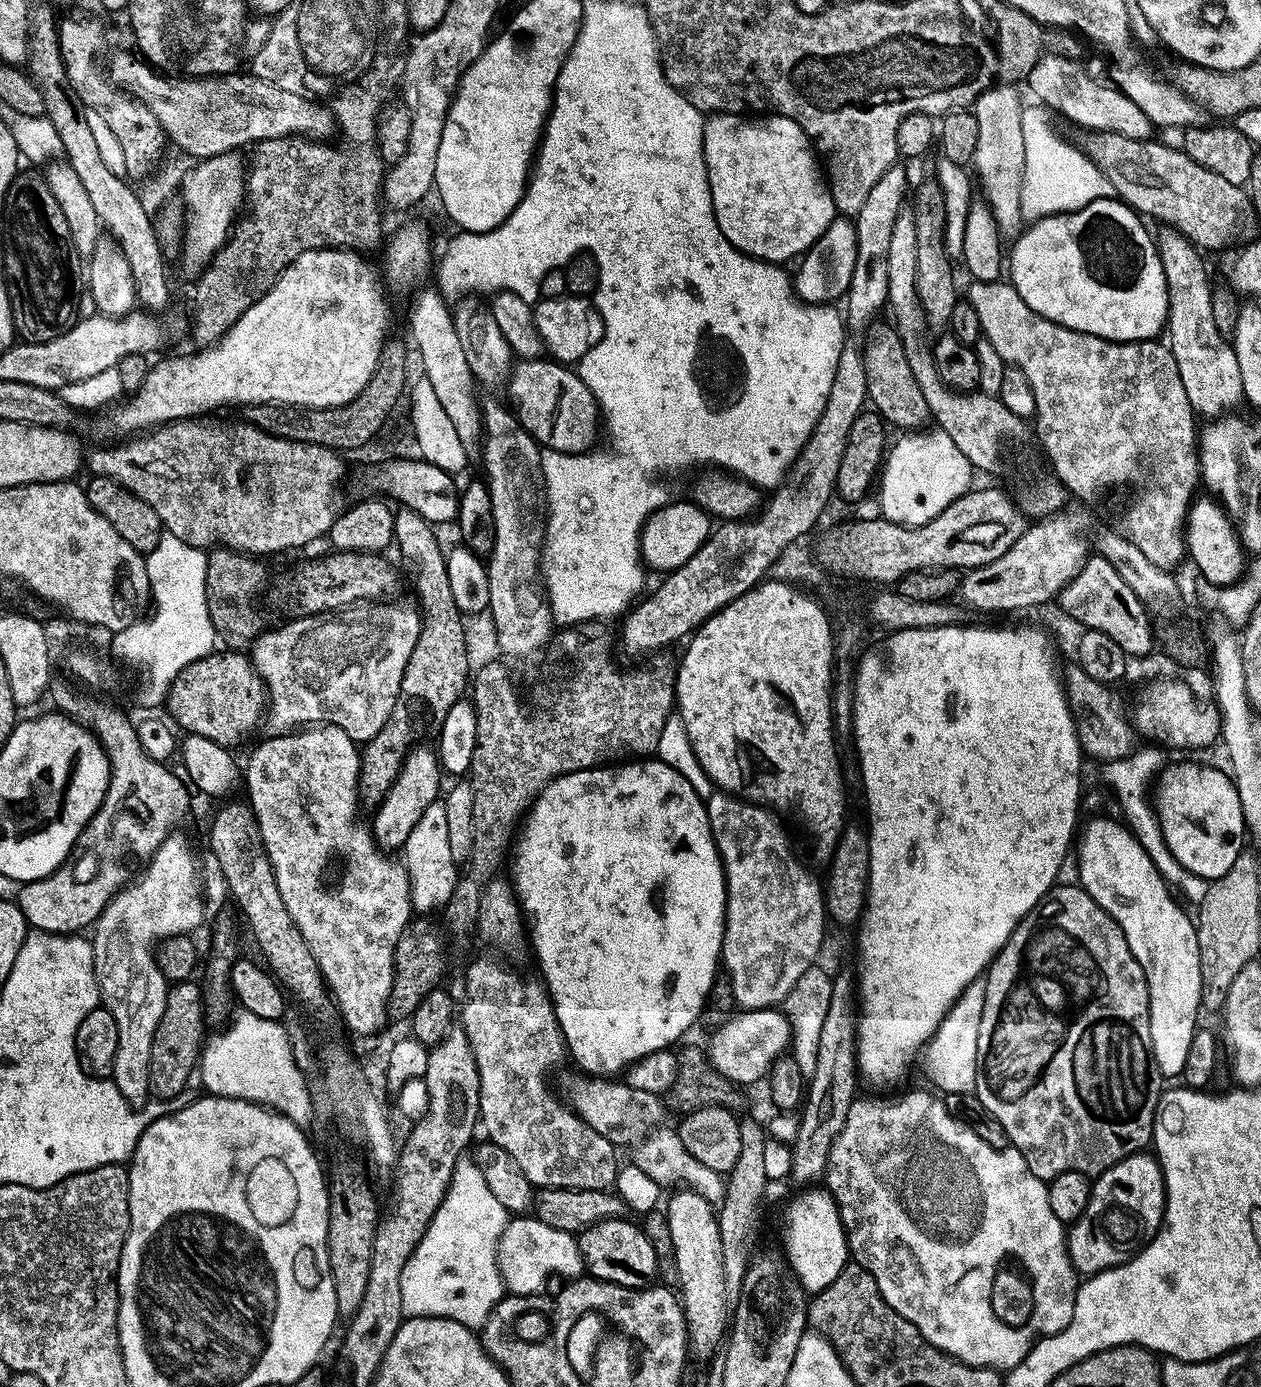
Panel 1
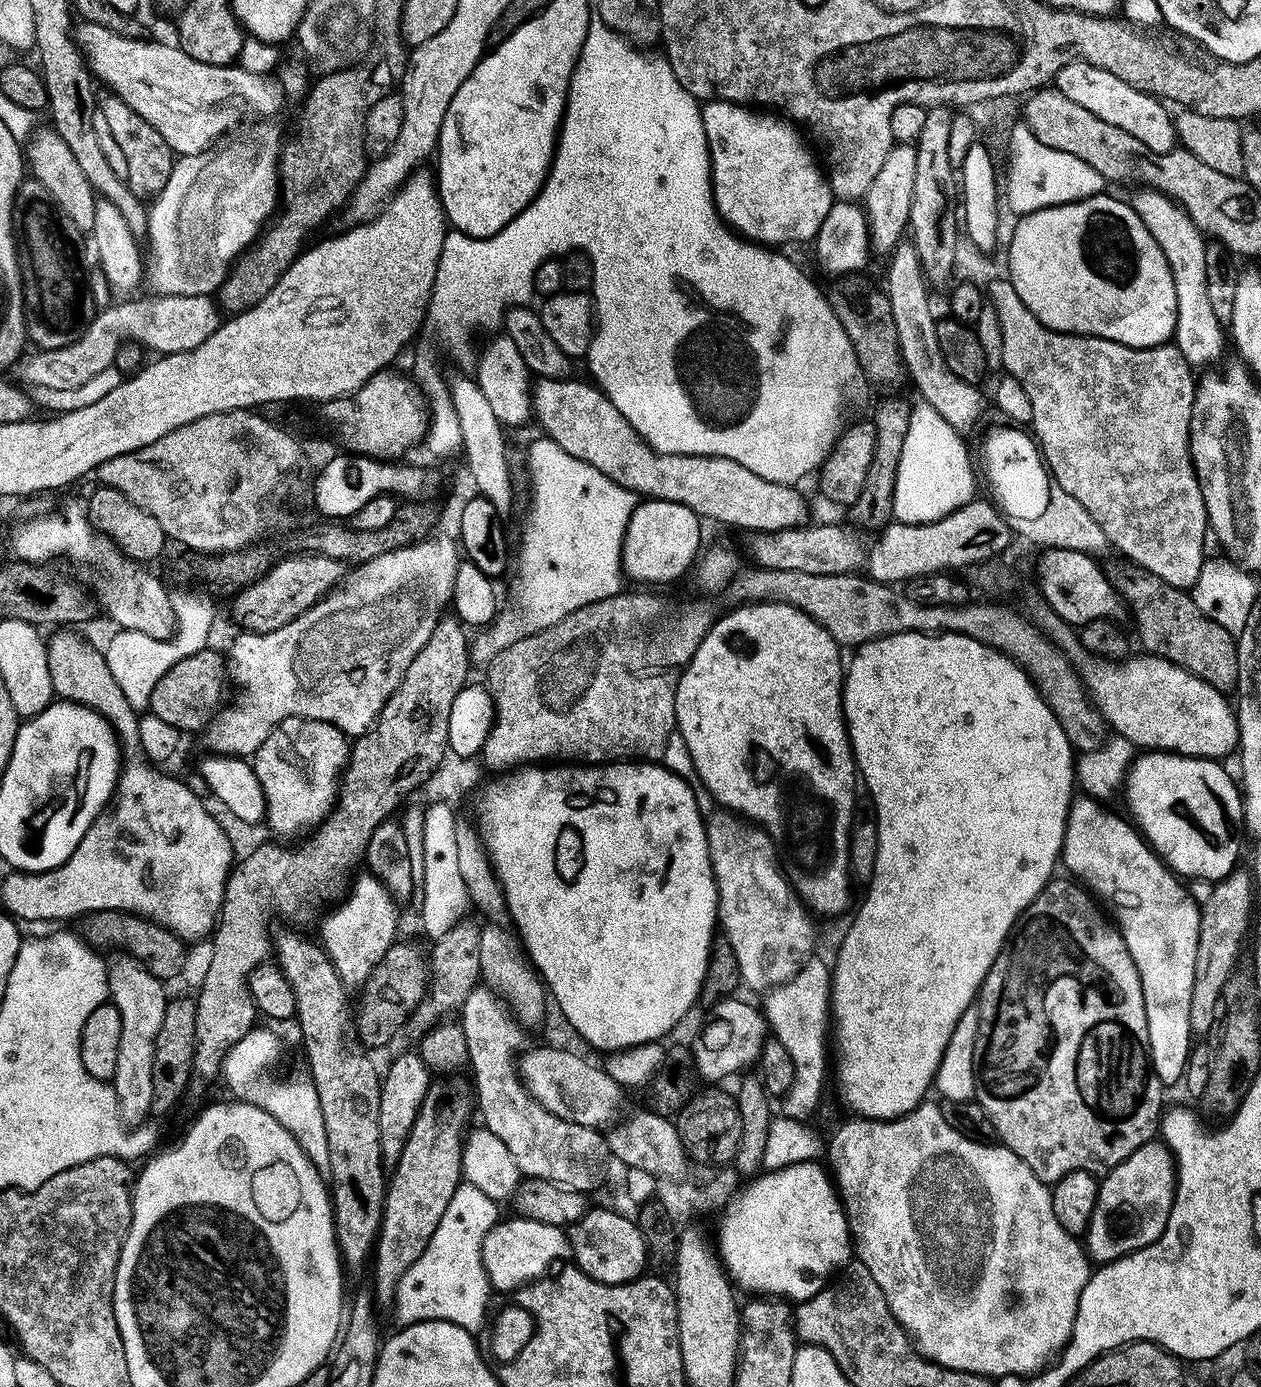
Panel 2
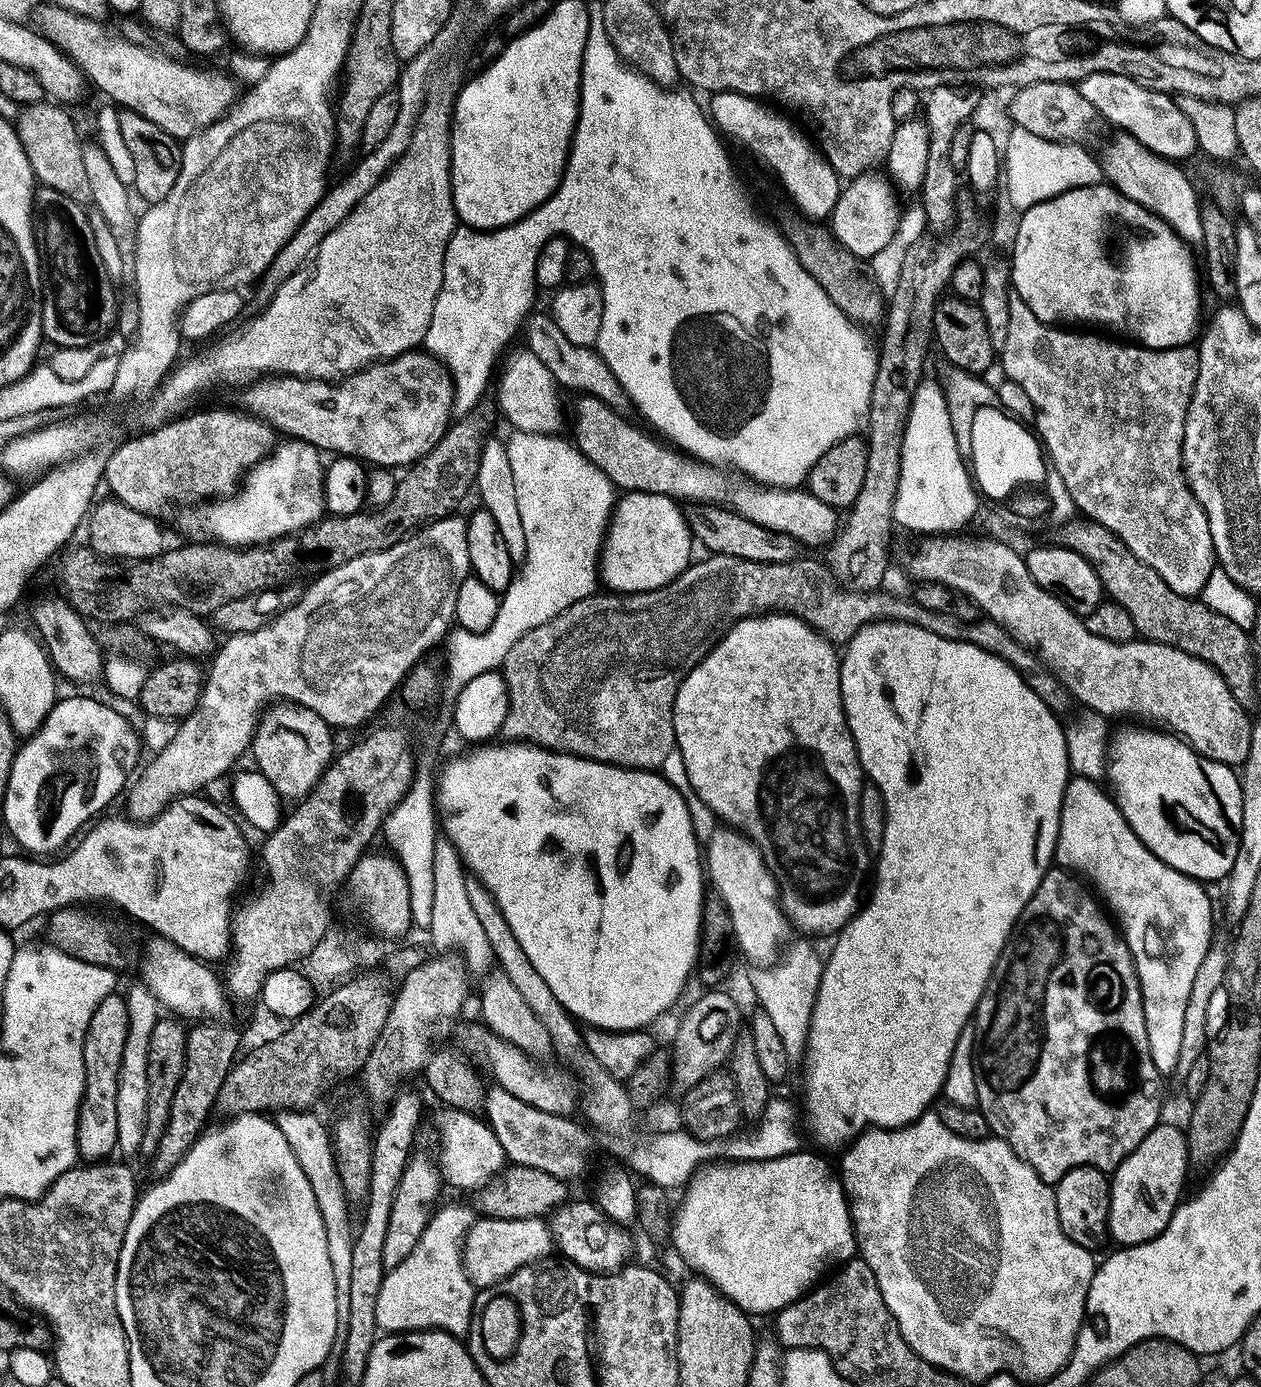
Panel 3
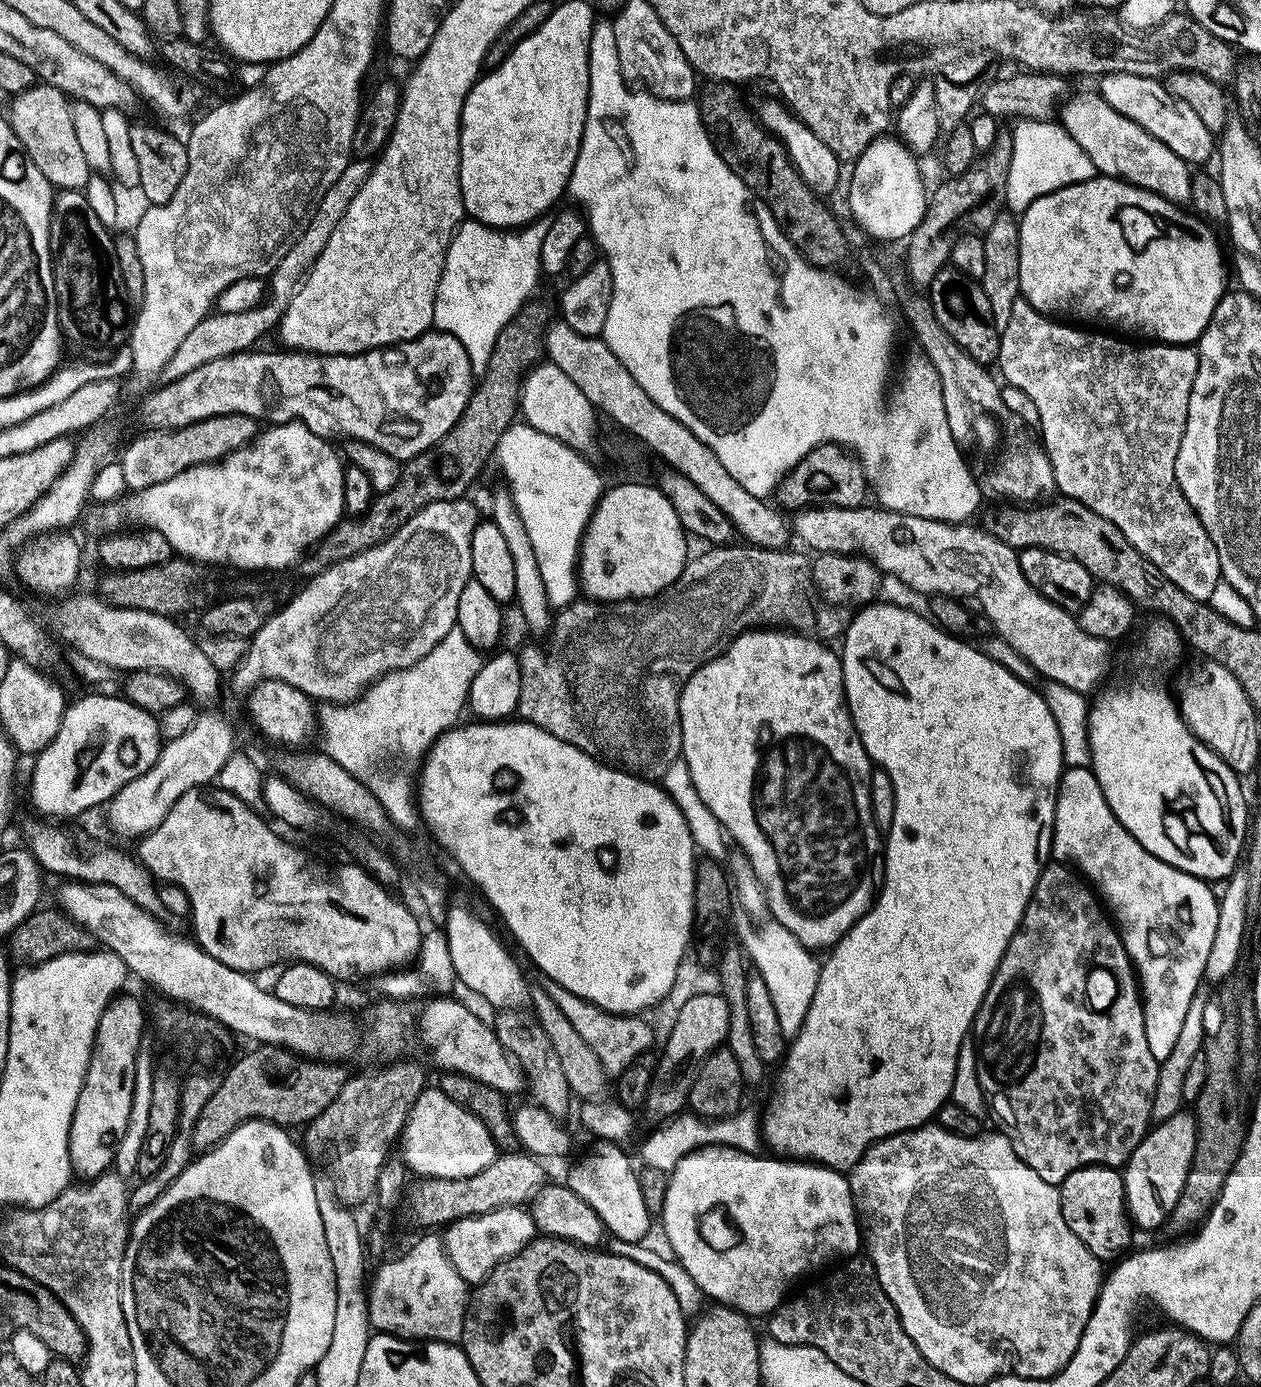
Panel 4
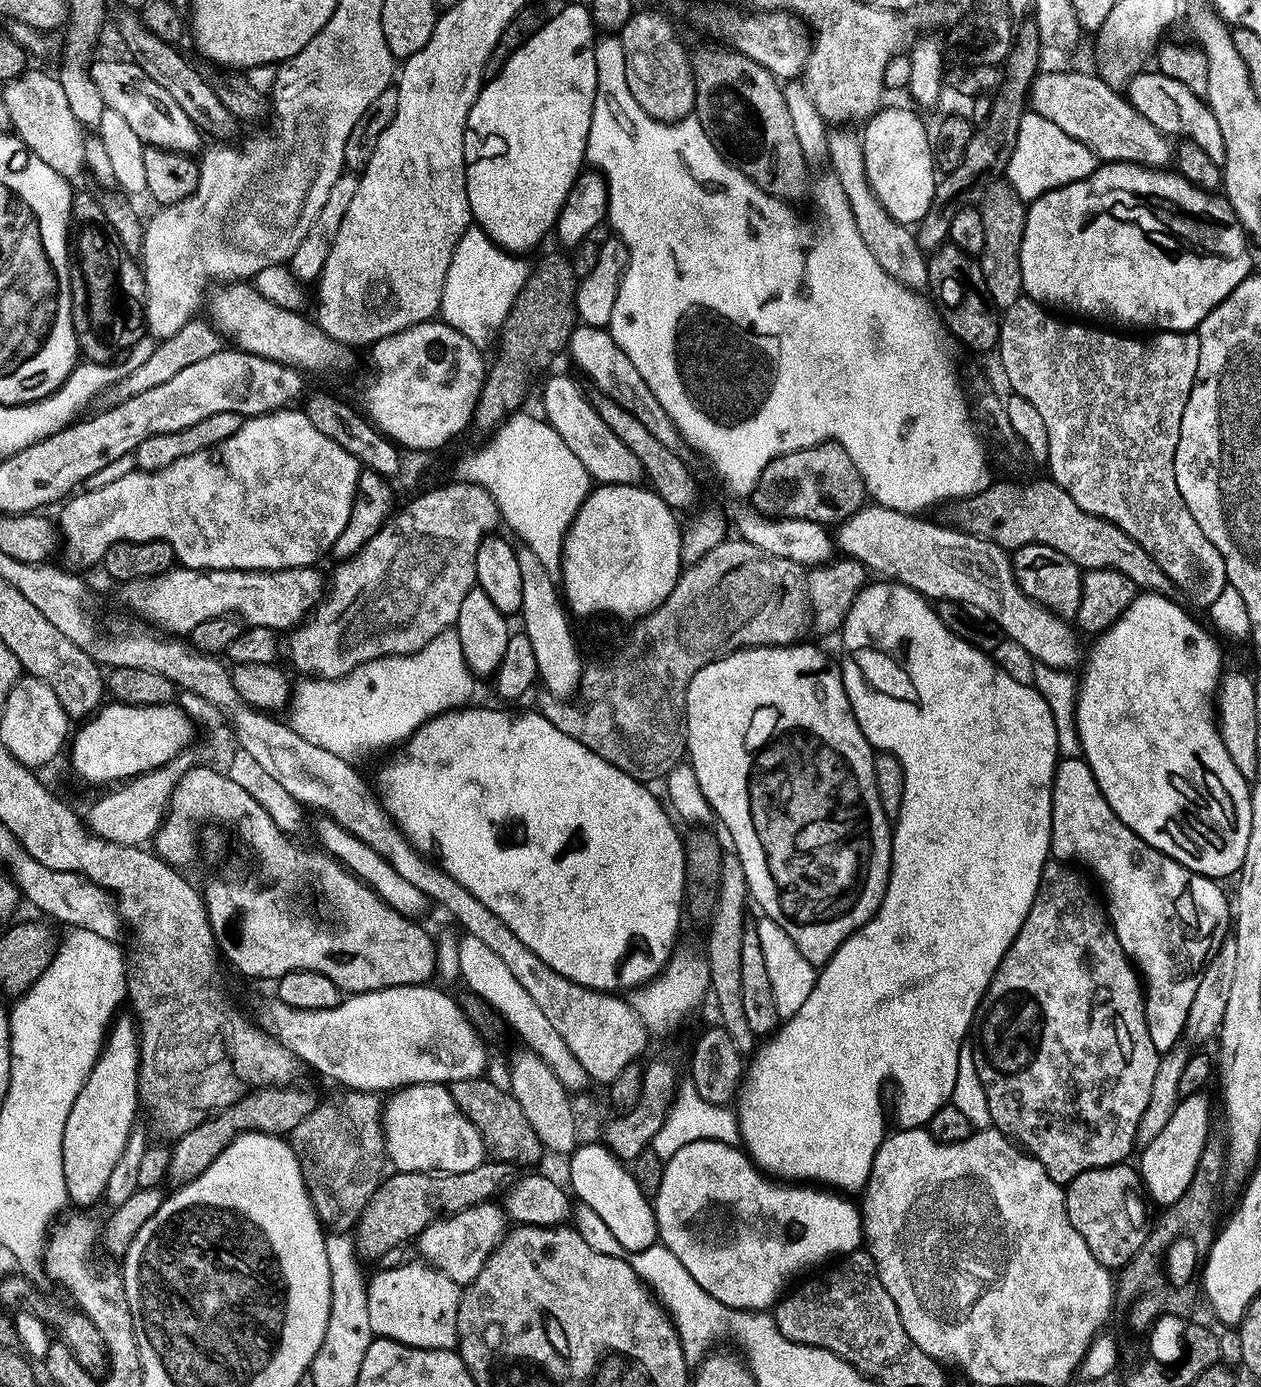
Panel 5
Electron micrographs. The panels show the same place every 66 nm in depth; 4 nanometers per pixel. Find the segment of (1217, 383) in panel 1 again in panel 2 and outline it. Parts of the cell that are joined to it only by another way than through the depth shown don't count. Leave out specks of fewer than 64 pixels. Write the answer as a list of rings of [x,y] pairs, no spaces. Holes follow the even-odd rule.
[[[1142,191],[1144,192],[1136,192],[1133,196],[1130,196],[1130,203],[1134,211],[1142,218],[1146,230],[1150,230],[1150,234],[1166,254],[1168,265],[1172,270],[1172,277],[1176,286],[1176,334],[1174,343],[1177,348],[1182,350],[1182,354],[1188,359],[1189,364],[1193,366],[1199,366],[1199,364],[1215,365],[1212,363],[1224,352],[1226,332],[1218,322],[1218,318],[1214,318],[1214,310],[1210,310],[1210,297],[1206,295],[1206,250],[1204,249],[1206,236],[1172,197],[1159,191]]]

